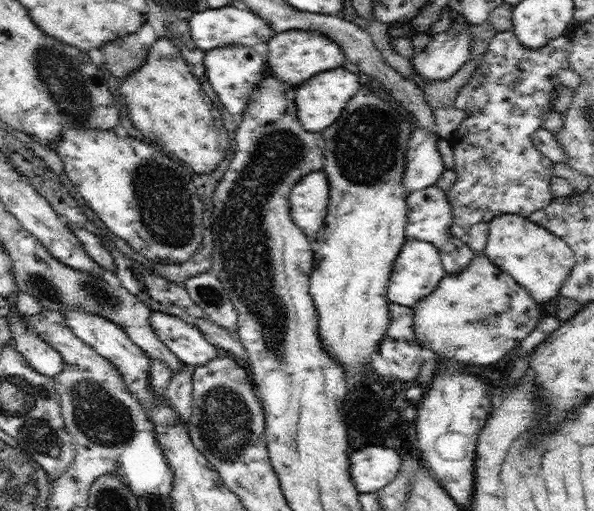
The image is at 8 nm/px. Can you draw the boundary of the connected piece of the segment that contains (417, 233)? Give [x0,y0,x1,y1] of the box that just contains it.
[405,186,478,274]

